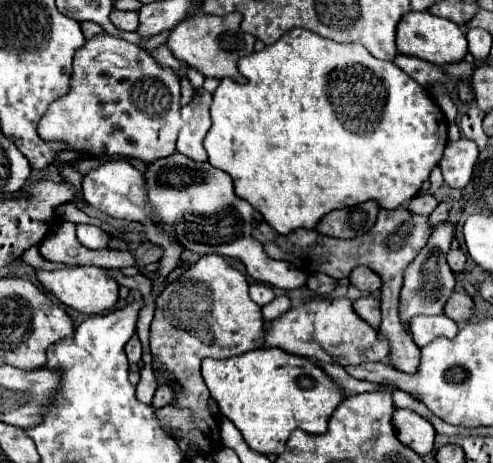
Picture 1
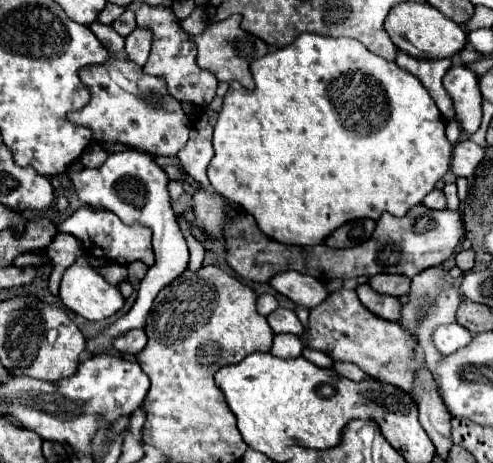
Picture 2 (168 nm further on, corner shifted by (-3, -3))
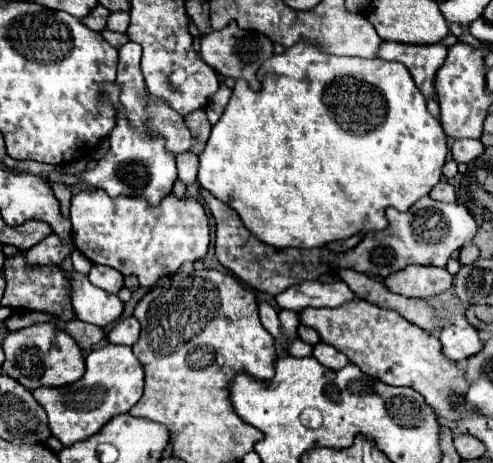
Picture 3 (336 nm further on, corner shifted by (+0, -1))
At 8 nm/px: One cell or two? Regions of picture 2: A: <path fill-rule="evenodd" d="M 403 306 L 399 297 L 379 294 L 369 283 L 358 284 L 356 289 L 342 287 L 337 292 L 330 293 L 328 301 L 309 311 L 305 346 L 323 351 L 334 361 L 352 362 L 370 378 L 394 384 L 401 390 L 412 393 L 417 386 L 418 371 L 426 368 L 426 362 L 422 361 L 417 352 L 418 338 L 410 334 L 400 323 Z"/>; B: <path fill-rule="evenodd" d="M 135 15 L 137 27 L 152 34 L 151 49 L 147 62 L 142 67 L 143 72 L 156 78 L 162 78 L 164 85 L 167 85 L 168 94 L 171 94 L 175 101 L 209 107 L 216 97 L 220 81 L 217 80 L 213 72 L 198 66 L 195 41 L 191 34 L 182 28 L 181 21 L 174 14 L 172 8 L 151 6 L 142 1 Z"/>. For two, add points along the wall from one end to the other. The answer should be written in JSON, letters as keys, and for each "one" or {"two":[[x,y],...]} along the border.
{"A":{"two":[[356,289],[356,296],[372,313],[385,319],[399,322]]},"B":"one"}

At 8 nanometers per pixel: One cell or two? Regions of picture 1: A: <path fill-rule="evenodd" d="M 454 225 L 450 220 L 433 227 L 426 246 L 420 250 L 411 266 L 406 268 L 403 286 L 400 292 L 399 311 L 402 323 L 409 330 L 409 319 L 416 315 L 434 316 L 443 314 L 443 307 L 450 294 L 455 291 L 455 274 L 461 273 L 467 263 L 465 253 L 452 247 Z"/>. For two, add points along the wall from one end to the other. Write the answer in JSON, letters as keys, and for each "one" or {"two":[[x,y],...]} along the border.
{"A":{"two":[[452,247],[446,253],[445,258],[447,265],[454,274]]}}

